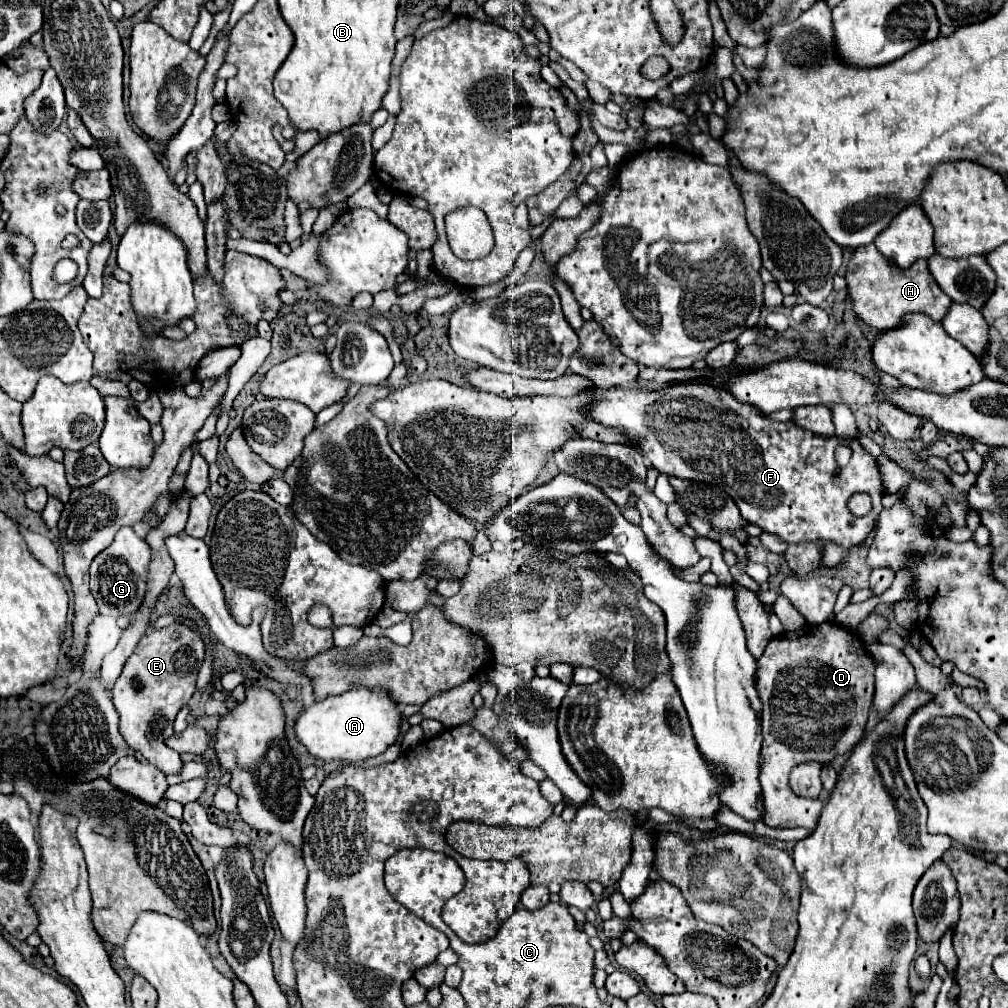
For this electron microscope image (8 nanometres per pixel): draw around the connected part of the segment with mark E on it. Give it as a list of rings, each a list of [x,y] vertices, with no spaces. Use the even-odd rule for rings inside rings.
[[[183,624],[151,630],[141,638],[135,652],[127,658],[121,676],[113,686],[113,706],[119,714],[121,736],[135,752],[141,752],[149,764],[157,766],[165,774],[177,774],[183,766],[181,756],[167,748],[165,740],[173,734],[177,712],[195,692],[195,680],[203,658],[205,644],[199,632]]]

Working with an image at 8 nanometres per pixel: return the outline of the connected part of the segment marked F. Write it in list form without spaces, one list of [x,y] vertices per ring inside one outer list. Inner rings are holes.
[[[713,376],[679,382],[663,392],[643,392],[635,386],[617,386],[607,390],[607,394],[589,408],[589,414],[597,424],[621,428],[625,438],[637,438],[643,456],[649,458],[651,466],[655,466],[659,472],[687,480],[715,482],[719,488],[725,488],[747,522],[779,536],[787,544],[811,542],[821,552],[827,544],[837,544],[845,552],[861,546],[873,534],[873,524],[883,510],[881,498],[885,490],[879,468],[875,466],[875,458],[861,448],[859,440],[843,440],[837,436],[825,438],[799,428],[793,422],[773,422],[757,412],[757,408],[751,408],[751,404],[741,404],[731,392],[709,384],[711,378]],[[841,444],[853,450],[851,460],[845,468],[837,468],[835,464],[835,448]],[[855,492],[867,492],[873,496],[873,510],[867,516],[855,518],[847,508],[847,500]]]

